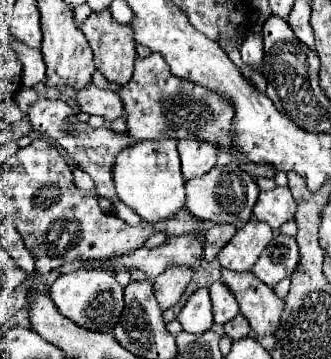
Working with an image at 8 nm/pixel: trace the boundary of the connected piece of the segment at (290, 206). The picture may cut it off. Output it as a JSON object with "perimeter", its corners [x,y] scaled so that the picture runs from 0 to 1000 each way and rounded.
{"perimeter":[[[831,518],[825,529],[789,529],[764,579],[764,607],[807,618],[831,646],[891,602],[891,557],[867,518]]]}

